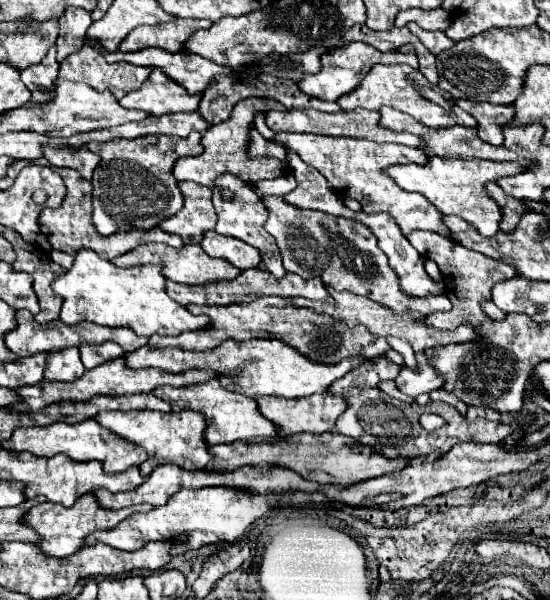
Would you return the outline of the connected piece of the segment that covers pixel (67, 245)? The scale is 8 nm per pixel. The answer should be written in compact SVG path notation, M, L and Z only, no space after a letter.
M58 168L58 172L62 174L62 180L66 184L66 198L62 202L62 206L58 210L44 210L38 218L40 222L40 232L48 238L48 242L52 244L54 250L66 252L66 254L76 254L80 248L90 248L94 250L100 258L104 260L112 260L124 252L128 252L130 248L136 248L138 244L144 242L166 242L174 248L184 246L182 240L174 234L166 234L160 228L152 228L152 230L130 230L130 232L116 232L114 236L102 236L94 230L92 224L92 184L88 180L82 180L82 176L78 176L78 172L70 170L70 168Z

